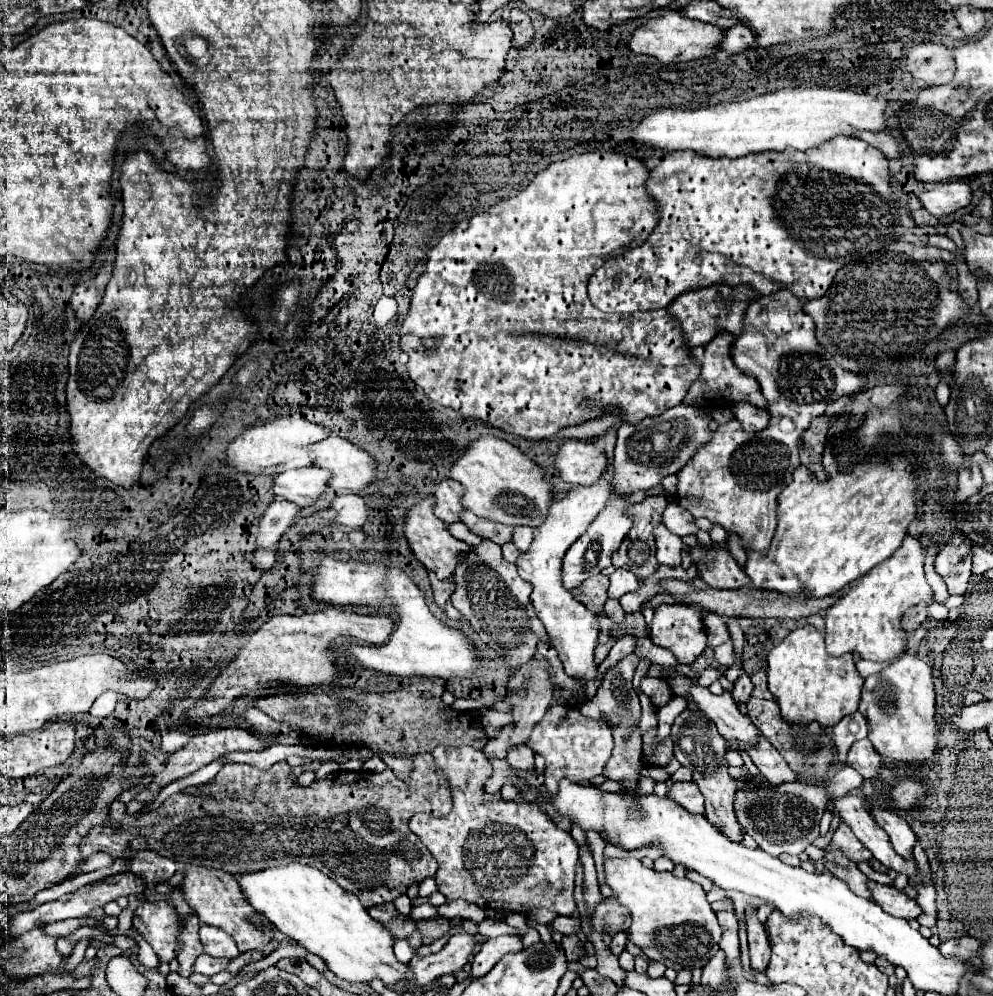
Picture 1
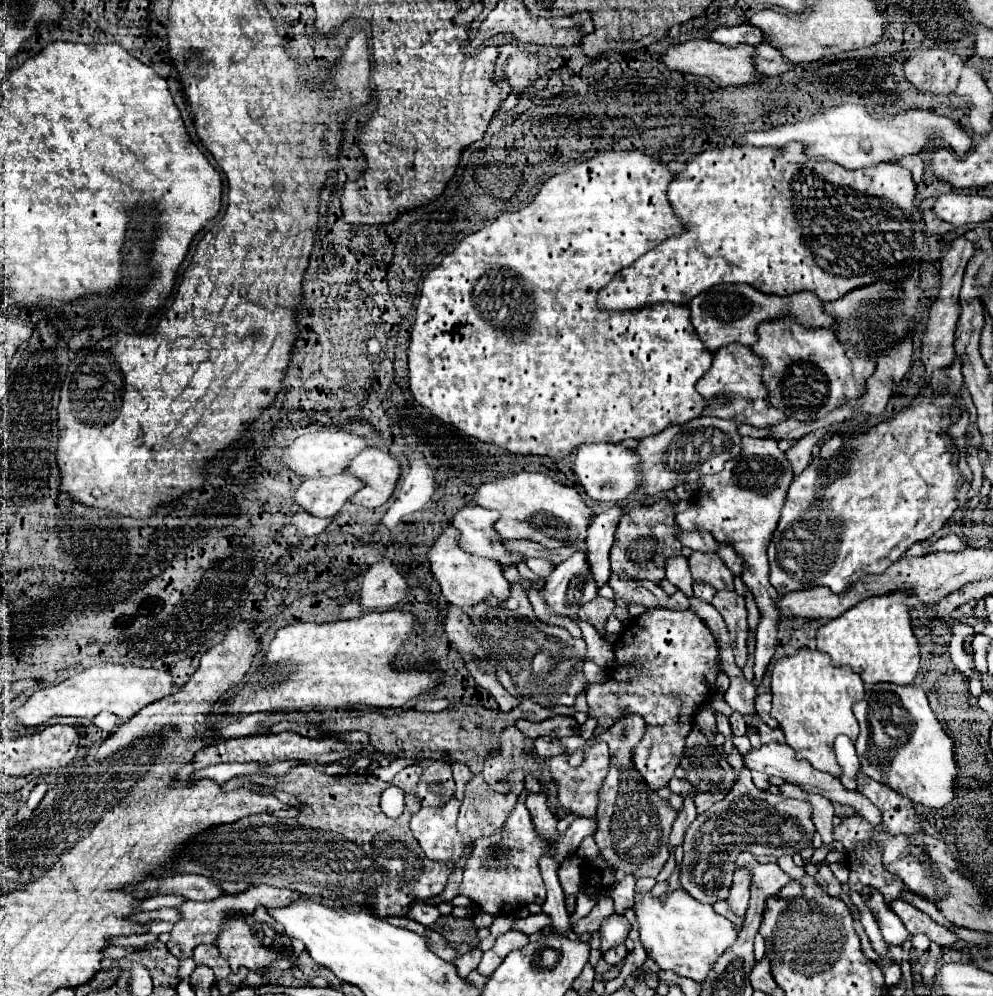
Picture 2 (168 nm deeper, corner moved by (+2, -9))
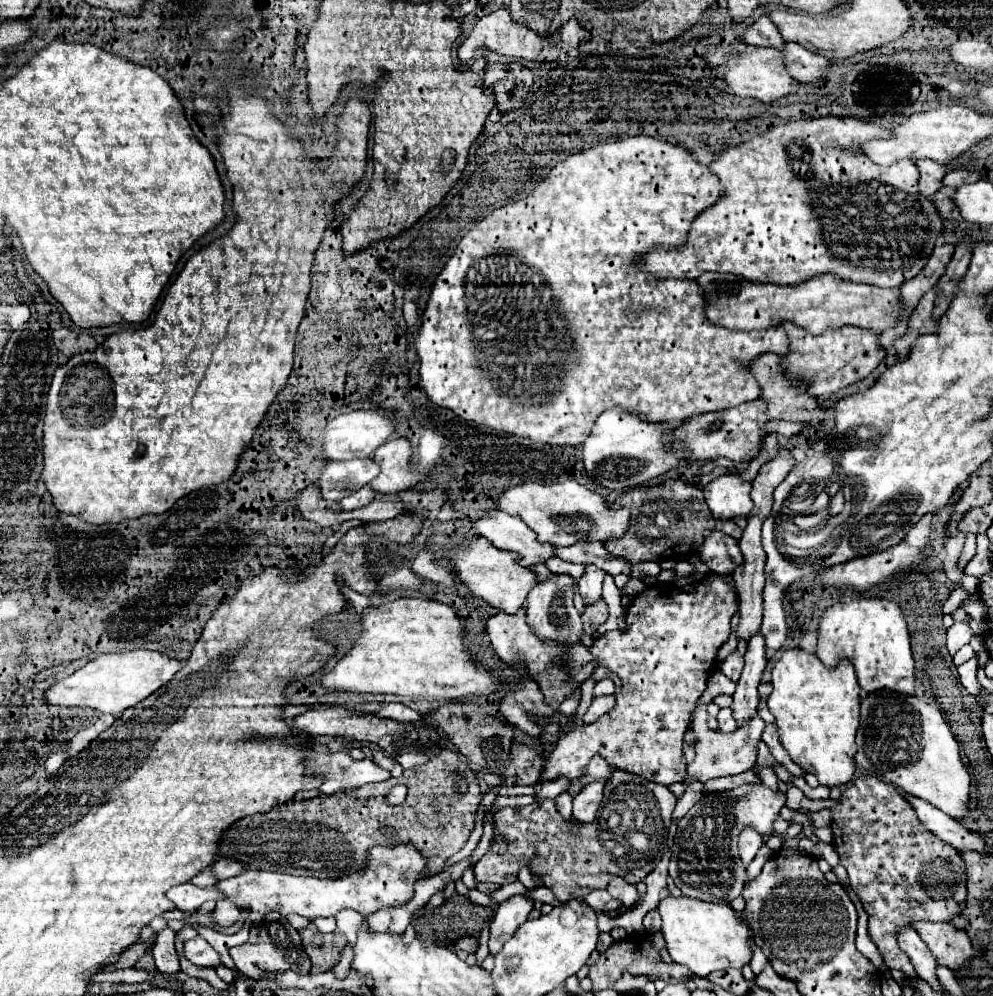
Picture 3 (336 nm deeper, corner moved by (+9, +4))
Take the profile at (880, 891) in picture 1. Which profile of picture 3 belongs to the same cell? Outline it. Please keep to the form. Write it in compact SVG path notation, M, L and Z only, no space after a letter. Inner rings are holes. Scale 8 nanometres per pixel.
M913 923L915 931L927 943L927 947L935 953L937 963L953 969L959 977L969 975L963 965L973 957L973 947L963 929L953 927L953 923Z

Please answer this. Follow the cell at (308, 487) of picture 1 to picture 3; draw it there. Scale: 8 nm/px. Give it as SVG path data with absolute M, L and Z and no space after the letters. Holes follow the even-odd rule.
M371 459L331 461L321 471L317 485L321 487L323 499L339 501L351 495L353 491L365 487L377 475L379 475L379 467Z

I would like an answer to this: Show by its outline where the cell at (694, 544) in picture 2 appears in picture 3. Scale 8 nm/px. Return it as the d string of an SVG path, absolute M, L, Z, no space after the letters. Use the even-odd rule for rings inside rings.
M711 531L711 535L705 537L697 553L699 559L709 567L709 571L717 575L733 573L743 563L739 543L721 531Z

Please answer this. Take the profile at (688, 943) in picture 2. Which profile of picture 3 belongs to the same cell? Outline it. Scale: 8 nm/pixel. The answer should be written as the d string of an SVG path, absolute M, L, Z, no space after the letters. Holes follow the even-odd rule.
M667 895L663 901L659 901L657 911L663 921L659 931L665 937L671 959L689 967L697 977L707 977L709 973L725 967L741 969L751 961L751 949L747 947L749 929L737 921L735 911L727 903Z

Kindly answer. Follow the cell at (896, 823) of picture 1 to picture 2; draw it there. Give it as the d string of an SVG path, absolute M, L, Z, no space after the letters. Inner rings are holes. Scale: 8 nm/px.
M764 744L760 750L752 750L750 754L744 756L744 766L750 768L750 770L758 770L758 772L764 772L768 776L780 776L782 780L786 782L792 782L796 786L800 786L802 790L806 792L816 792L816 794L822 794L824 798L832 800L832 802L840 802L840 804L846 804L846 806L852 806L854 810L858 810L872 826L880 824L880 812L870 804L868 798L864 798L860 792L856 790L844 790L844 786L840 784L838 778L826 774L826 772L820 772L816 770L812 764L808 764L808 760L796 760L794 752L790 746L786 744Z

